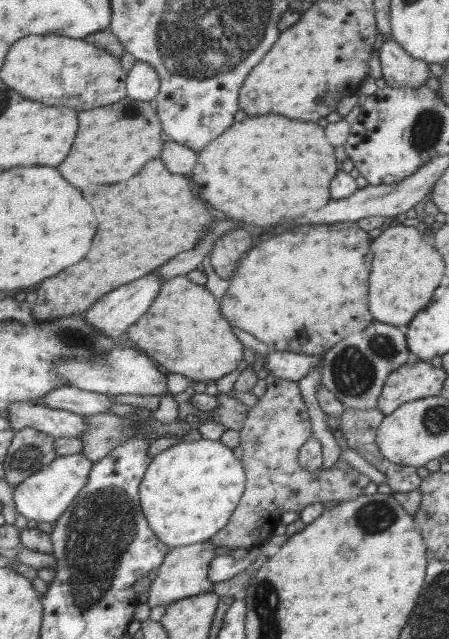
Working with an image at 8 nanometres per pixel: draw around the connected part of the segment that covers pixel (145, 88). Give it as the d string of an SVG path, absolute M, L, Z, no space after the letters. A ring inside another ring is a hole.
M135 61L127 71L126 94L134 100L150 101L156 98L160 88L160 77L152 65Z

